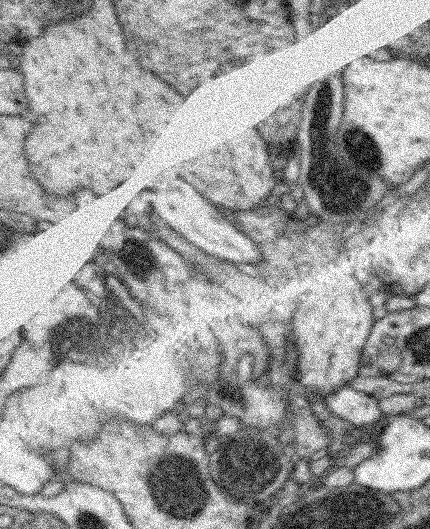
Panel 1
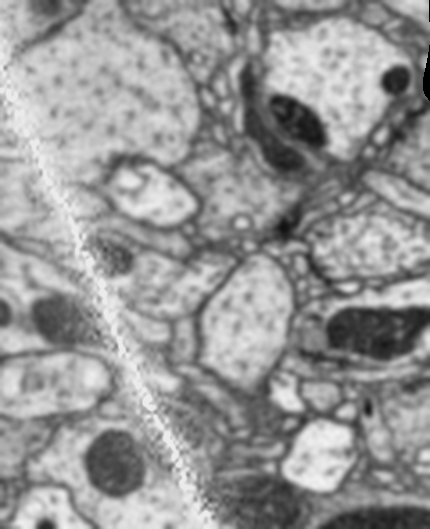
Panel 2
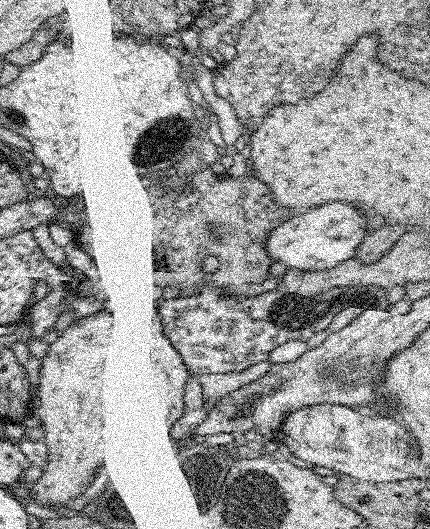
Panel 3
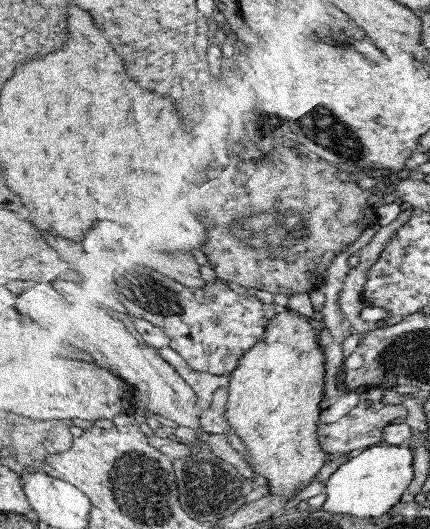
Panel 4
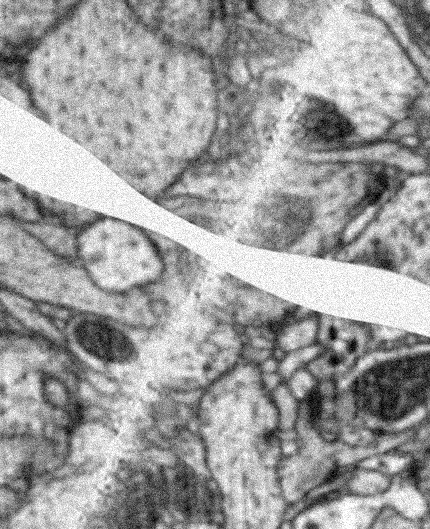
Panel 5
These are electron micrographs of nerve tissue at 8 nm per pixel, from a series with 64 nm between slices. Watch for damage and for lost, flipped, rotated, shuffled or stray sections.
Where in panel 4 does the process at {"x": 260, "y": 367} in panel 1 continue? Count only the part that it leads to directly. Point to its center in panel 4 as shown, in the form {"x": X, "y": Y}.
{"x": 206, "y": 386}

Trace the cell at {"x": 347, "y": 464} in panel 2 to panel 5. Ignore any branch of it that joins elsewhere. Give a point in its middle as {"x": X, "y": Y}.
{"x": 327, "y": 524}

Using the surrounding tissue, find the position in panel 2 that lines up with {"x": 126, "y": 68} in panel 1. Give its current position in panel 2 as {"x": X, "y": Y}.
{"x": 133, "y": 48}

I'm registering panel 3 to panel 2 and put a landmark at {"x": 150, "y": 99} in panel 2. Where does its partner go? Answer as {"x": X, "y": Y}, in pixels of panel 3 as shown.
{"x": 306, "y": 159}

